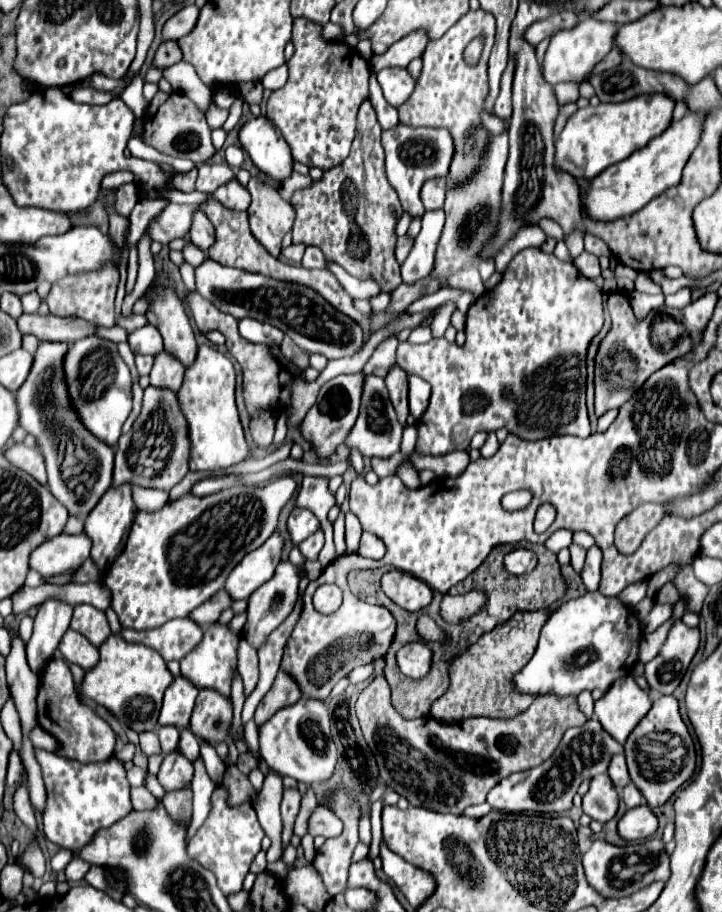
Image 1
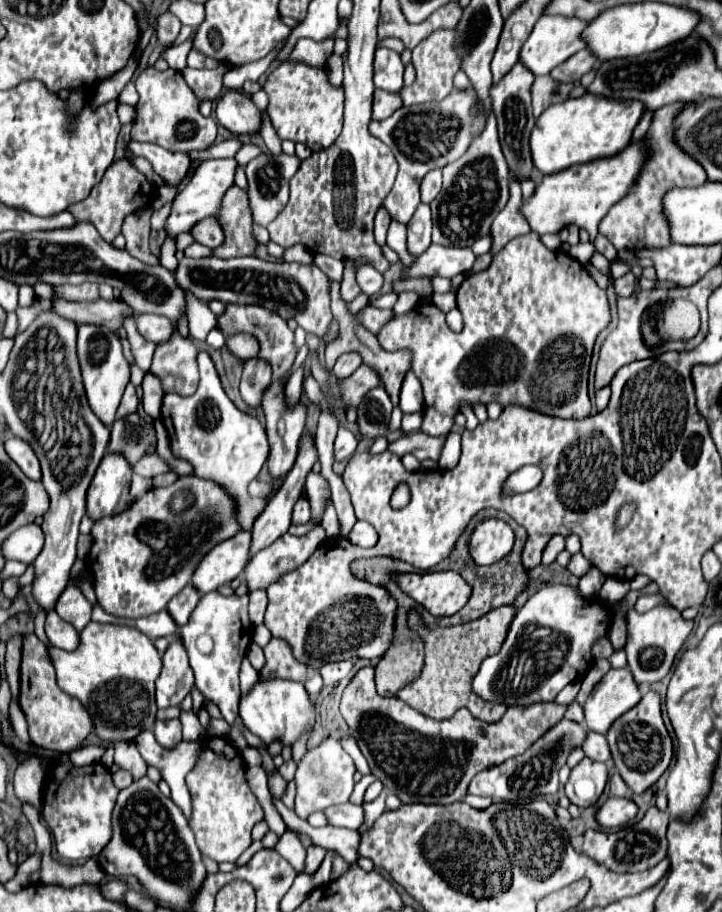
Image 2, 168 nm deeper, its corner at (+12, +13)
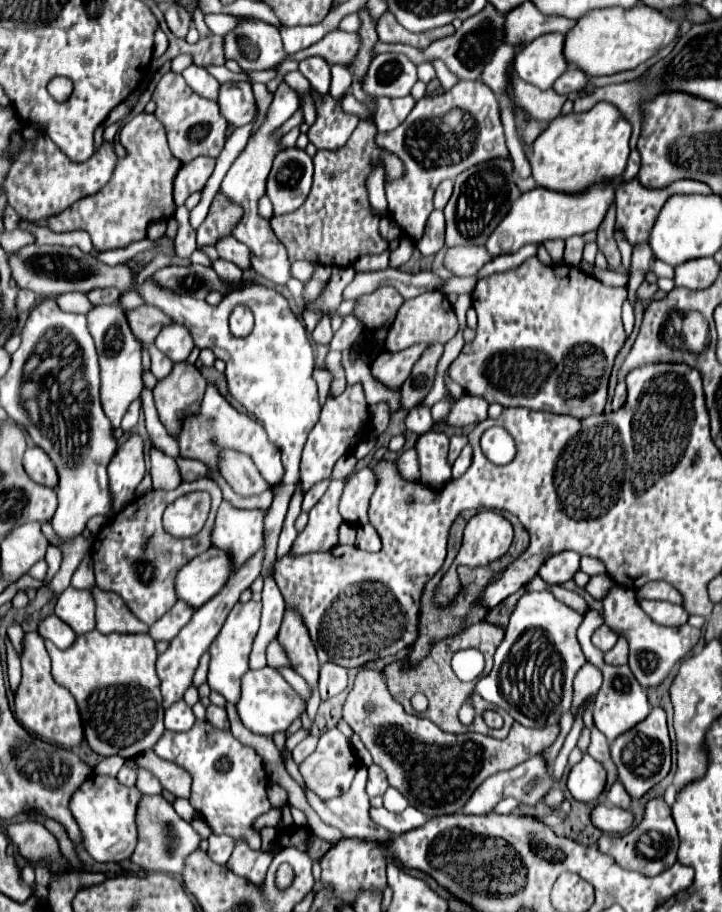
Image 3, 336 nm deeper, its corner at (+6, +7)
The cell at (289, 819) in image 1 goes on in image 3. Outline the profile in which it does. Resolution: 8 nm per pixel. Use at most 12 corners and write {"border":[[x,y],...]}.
{"border":[[317,737],[305,739],[293,749],[293,761],[301,765],[315,751]]}

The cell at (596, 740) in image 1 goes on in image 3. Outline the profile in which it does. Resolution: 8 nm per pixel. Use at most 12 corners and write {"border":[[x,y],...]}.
{"border":[[543,753],[491,775],[463,813],[489,813],[505,797],[535,805],[553,787]]}

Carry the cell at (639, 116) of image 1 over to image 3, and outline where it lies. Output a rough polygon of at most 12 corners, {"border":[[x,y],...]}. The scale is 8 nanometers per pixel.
{"border":[[601,101],[533,141],[539,187],[579,193],[625,171],[631,123]]}

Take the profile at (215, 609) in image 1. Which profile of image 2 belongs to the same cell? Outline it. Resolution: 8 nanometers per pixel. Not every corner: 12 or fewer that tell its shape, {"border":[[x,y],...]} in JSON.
{"border":[[187,585],[167,611],[177,627],[187,623],[201,599],[195,587]]}

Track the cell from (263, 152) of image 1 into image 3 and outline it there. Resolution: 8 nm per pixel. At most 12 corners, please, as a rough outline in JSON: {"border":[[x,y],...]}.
{"border":[[249,83],[223,85],[217,103],[233,127],[257,115]]}

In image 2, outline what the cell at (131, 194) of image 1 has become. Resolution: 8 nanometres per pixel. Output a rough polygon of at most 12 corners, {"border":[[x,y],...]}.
{"border":[[129,159],[111,163],[69,207],[111,243],[149,205],[151,181]]}

